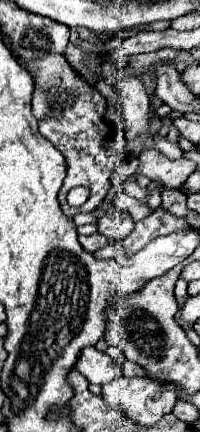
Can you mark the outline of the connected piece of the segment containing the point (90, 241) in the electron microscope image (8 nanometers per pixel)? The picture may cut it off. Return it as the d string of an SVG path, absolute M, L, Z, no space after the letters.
M95 233L95 235L79 235L79 243L81 243L81 247L85 251L93 253L93 251L105 247L107 245L107 239L101 233Z

